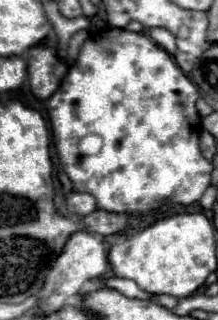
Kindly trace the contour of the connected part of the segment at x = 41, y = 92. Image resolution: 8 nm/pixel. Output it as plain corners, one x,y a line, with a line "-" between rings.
32,47
28,53
28,79
36,99
46,101
60,85
68,67
58,61
56,49

